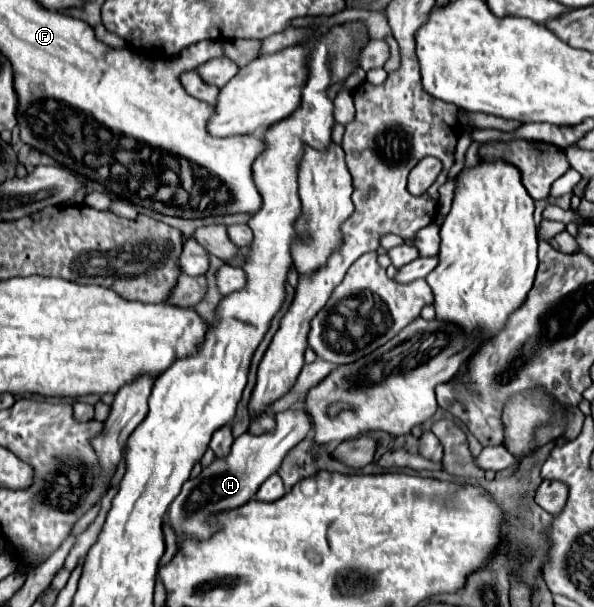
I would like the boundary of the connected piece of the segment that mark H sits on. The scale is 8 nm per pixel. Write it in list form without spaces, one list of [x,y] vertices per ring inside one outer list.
[[[288,408],[280,414],[276,414],[276,426],[272,432],[266,432],[260,436],[244,432],[242,436],[238,436],[234,440],[228,456],[214,458],[214,462],[208,464],[200,472],[200,476],[186,480],[180,496],[170,504],[170,510],[168,510],[168,520],[170,520],[172,528],[176,530],[178,542],[188,534],[198,540],[208,538],[212,534],[212,528],[208,524],[204,524],[206,518],[218,510],[238,508],[238,506],[246,504],[248,500],[252,500],[254,494],[258,492],[260,484],[278,472],[286,454],[308,436],[310,428],[312,428],[312,424],[310,424],[306,410]]]

